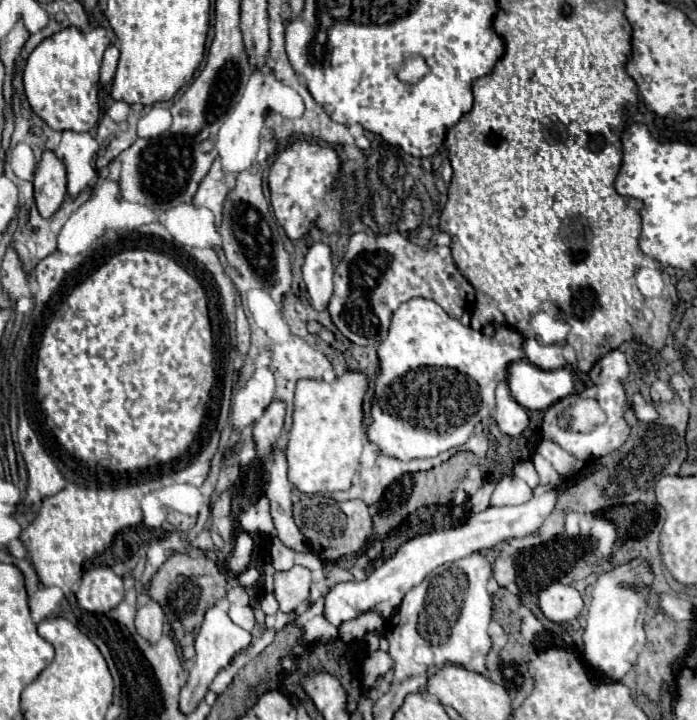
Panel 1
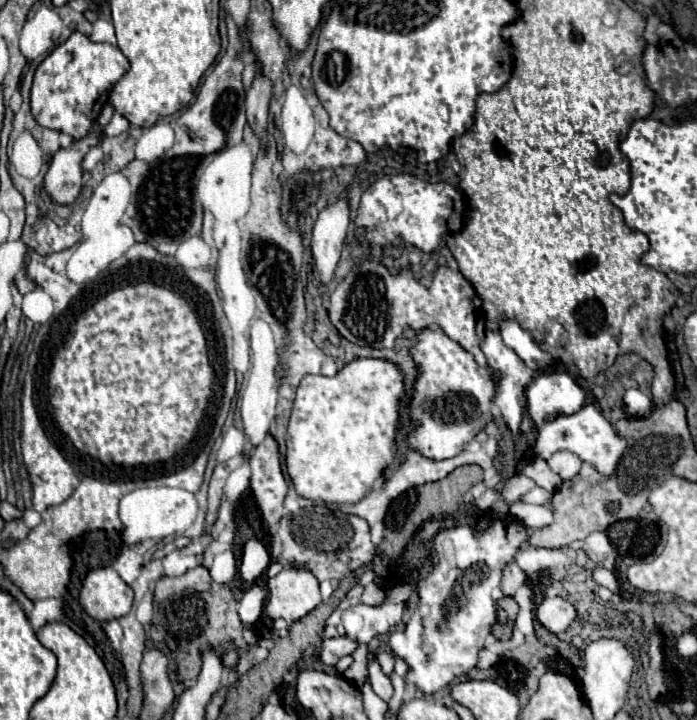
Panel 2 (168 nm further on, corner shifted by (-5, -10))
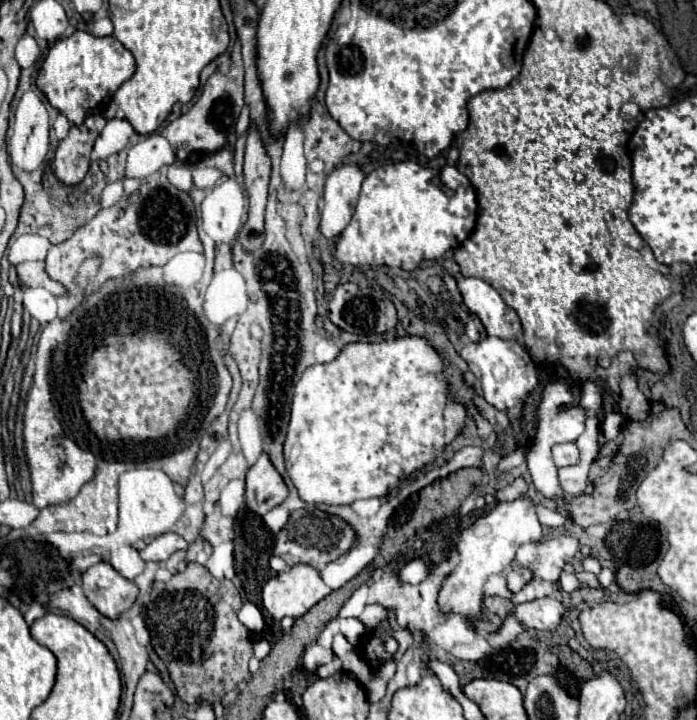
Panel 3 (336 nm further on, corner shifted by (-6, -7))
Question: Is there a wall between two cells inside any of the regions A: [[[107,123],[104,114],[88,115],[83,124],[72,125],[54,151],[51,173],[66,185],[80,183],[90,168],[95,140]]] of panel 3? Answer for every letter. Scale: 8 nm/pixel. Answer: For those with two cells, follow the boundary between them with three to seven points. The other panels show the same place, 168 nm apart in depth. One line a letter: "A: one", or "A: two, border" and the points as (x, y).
A: one

